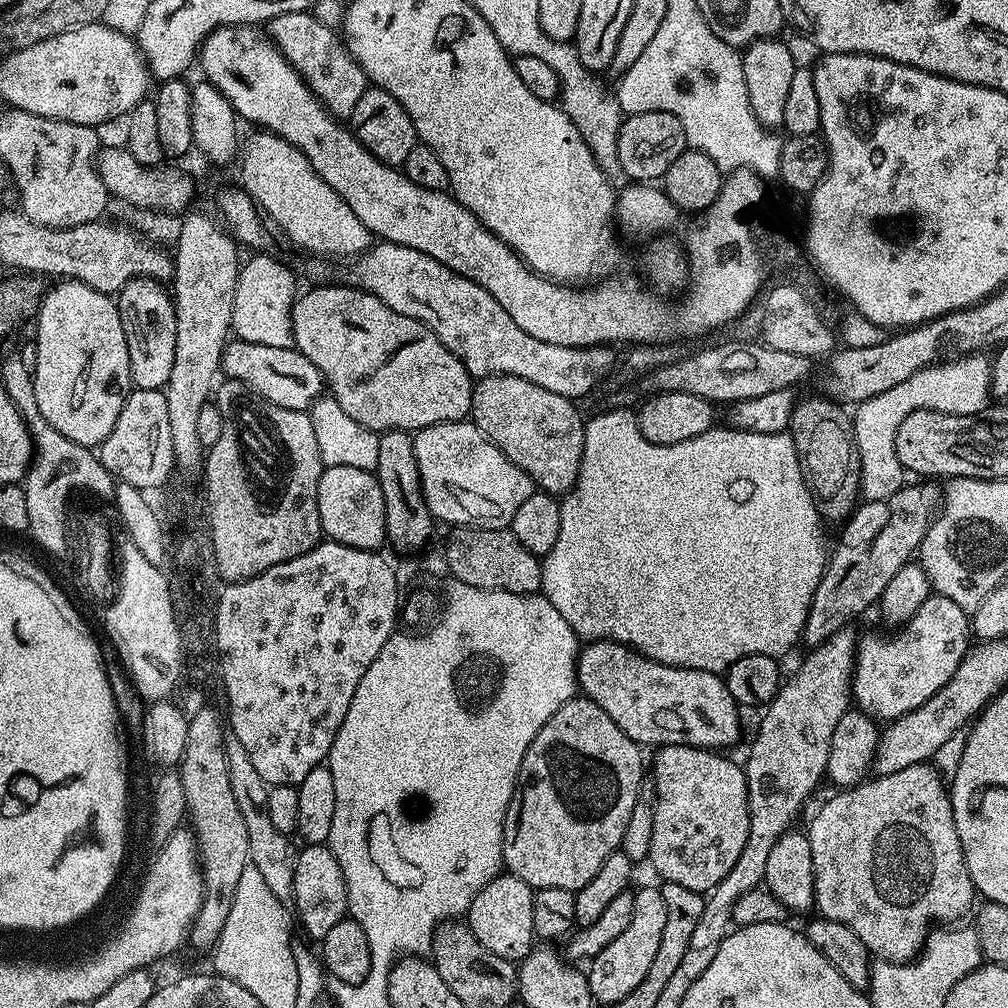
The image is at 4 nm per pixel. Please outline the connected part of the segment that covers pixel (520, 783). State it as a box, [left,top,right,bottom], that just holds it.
[503,698,646,892]

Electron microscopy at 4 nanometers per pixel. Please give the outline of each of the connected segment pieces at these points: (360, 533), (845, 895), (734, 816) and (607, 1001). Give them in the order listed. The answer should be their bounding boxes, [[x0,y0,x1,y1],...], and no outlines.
[[318,465,386,552],[806,763,978,964],[648,744,750,894],[586,887,666,1006]]

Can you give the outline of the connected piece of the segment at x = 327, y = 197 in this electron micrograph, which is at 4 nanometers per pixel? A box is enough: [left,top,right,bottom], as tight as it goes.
[238,130,374,258]

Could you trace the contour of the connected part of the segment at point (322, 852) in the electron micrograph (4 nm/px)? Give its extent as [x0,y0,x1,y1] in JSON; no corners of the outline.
[292,844,349,942]

